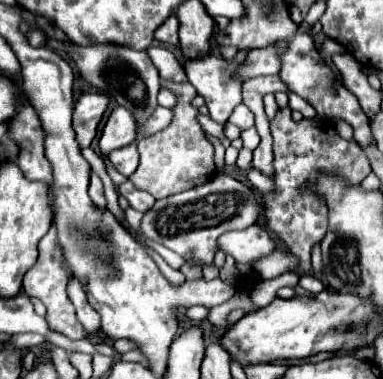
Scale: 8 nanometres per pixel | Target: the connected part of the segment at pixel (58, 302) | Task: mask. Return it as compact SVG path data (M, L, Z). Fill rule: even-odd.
M51 226L51 230L47 232L47 238L43 238L39 242L39 260L25 274L23 290L25 290L27 296L35 296L35 298L39 298L45 304L45 308L47 308L47 322L49 322L51 330L61 332L61 334L65 334L71 340L89 338L93 344L105 344L105 338L101 334L87 334L83 330L83 326L79 326L79 320L75 318L75 306L71 304L71 300L67 296L67 282L69 282L69 270L67 270L65 260L63 260L63 250L61 250L59 240L57 240L57 230L55 230L55 226Z

